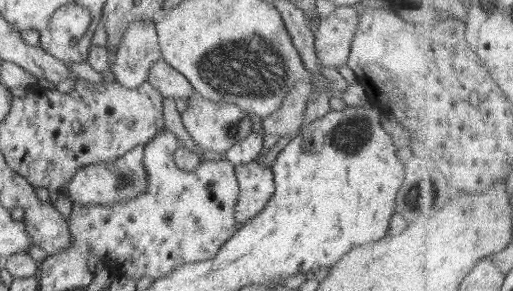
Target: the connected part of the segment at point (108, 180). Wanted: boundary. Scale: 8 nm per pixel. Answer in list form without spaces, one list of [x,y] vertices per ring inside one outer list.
[[[144,145],[135,146],[123,156],[109,162],[89,164],[75,171],[71,181],[63,187],[64,193],[72,202],[79,204],[113,205],[119,201],[129,201],[147,191],[147,170],[143,164]]]

